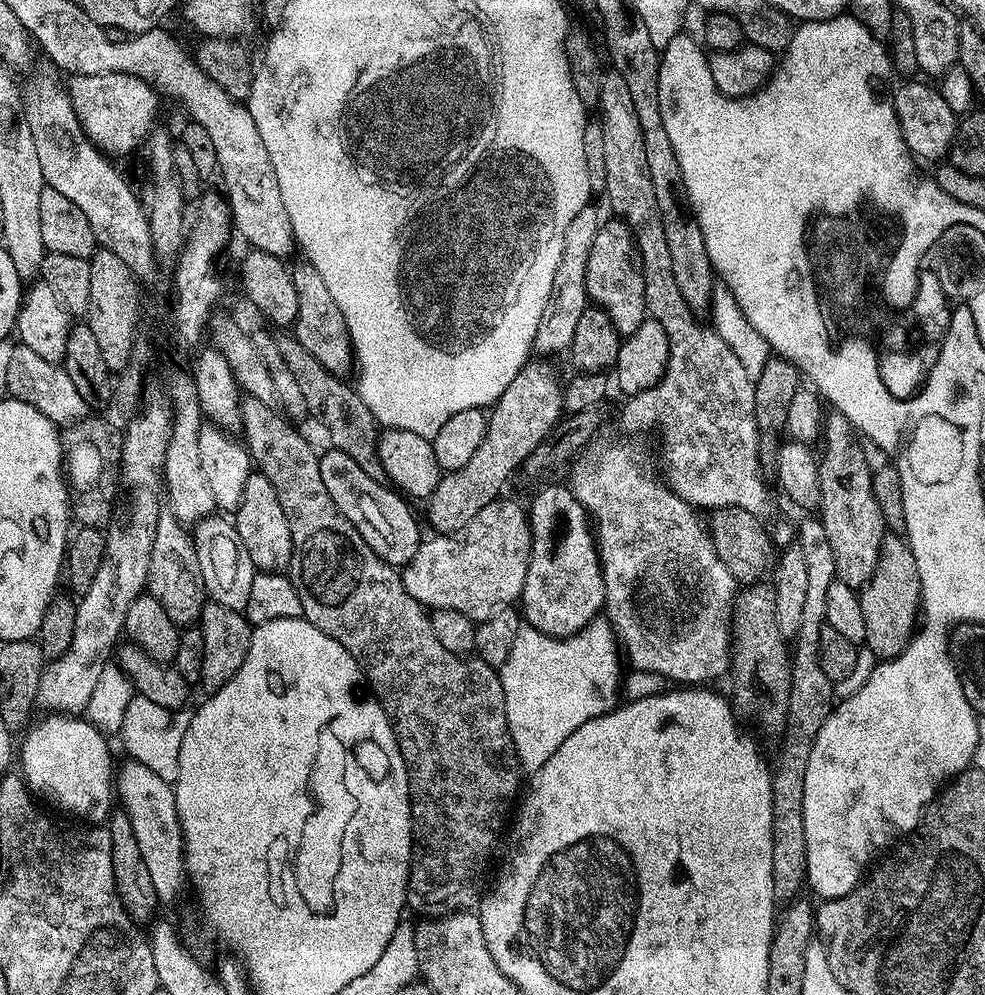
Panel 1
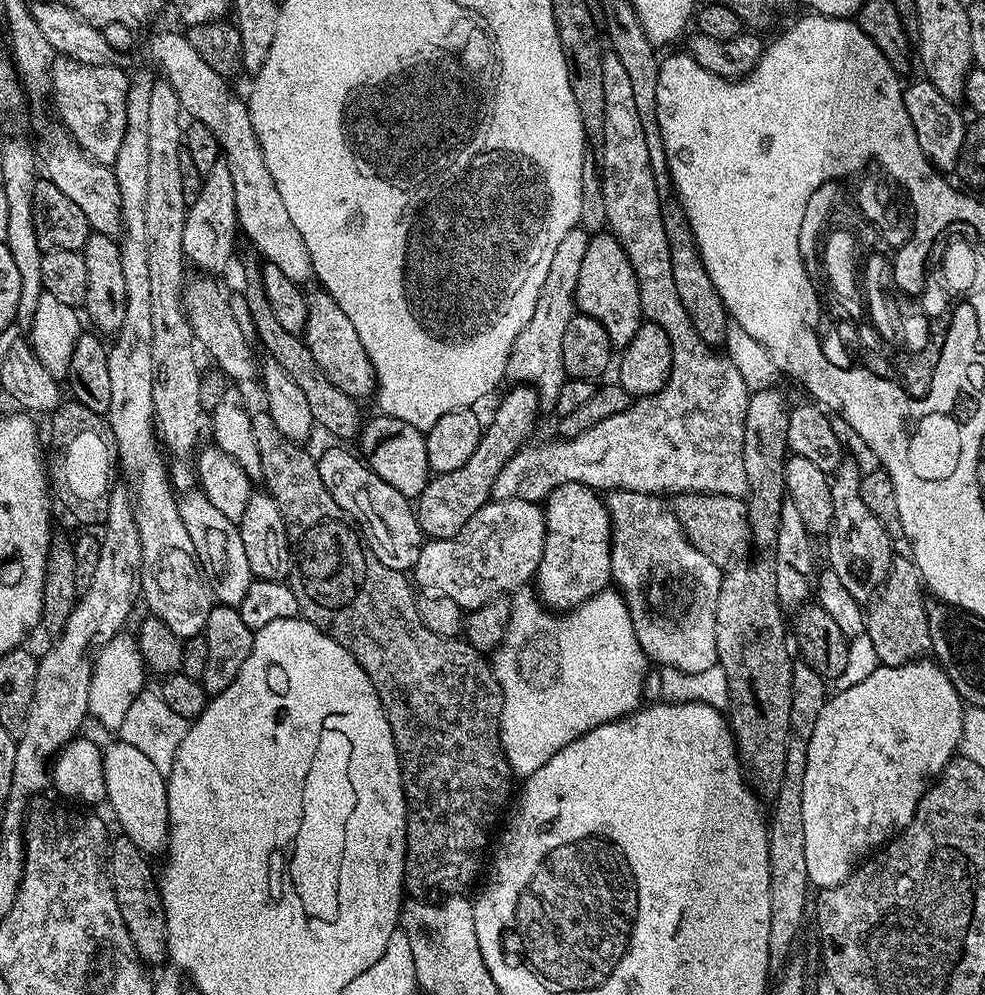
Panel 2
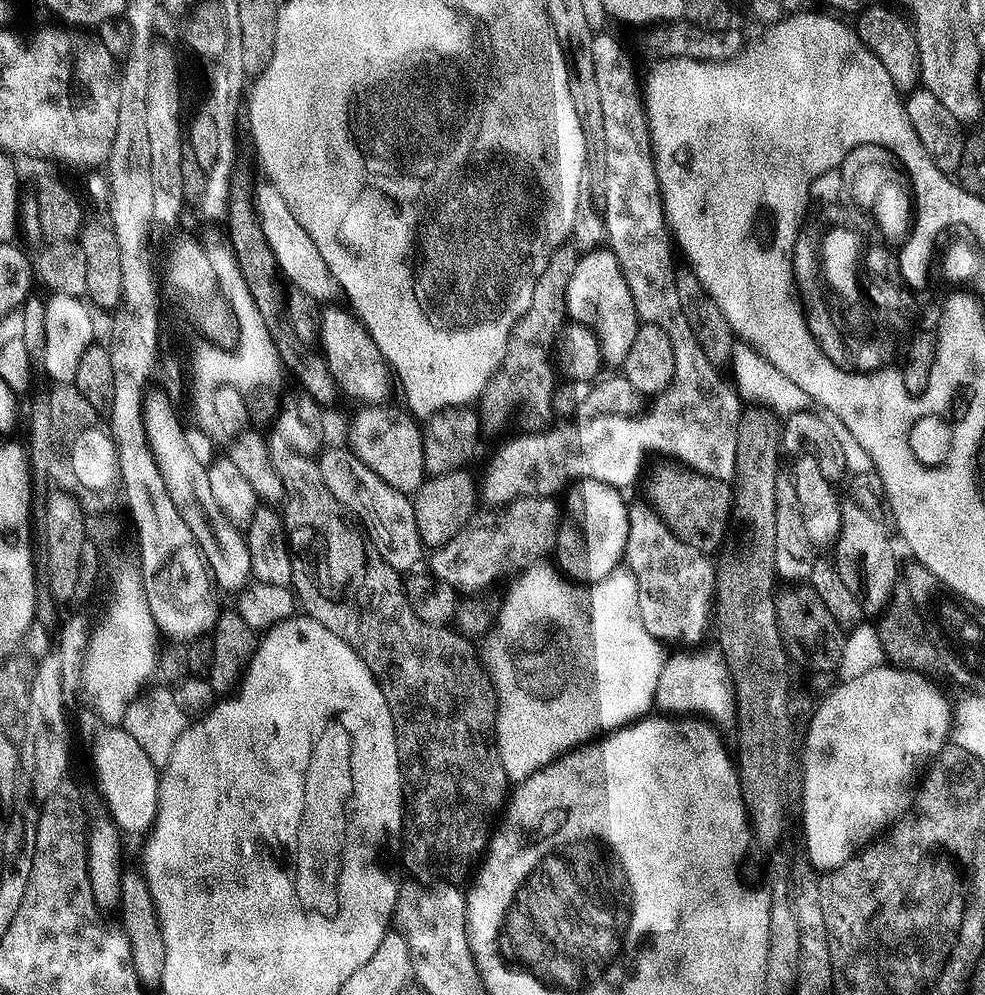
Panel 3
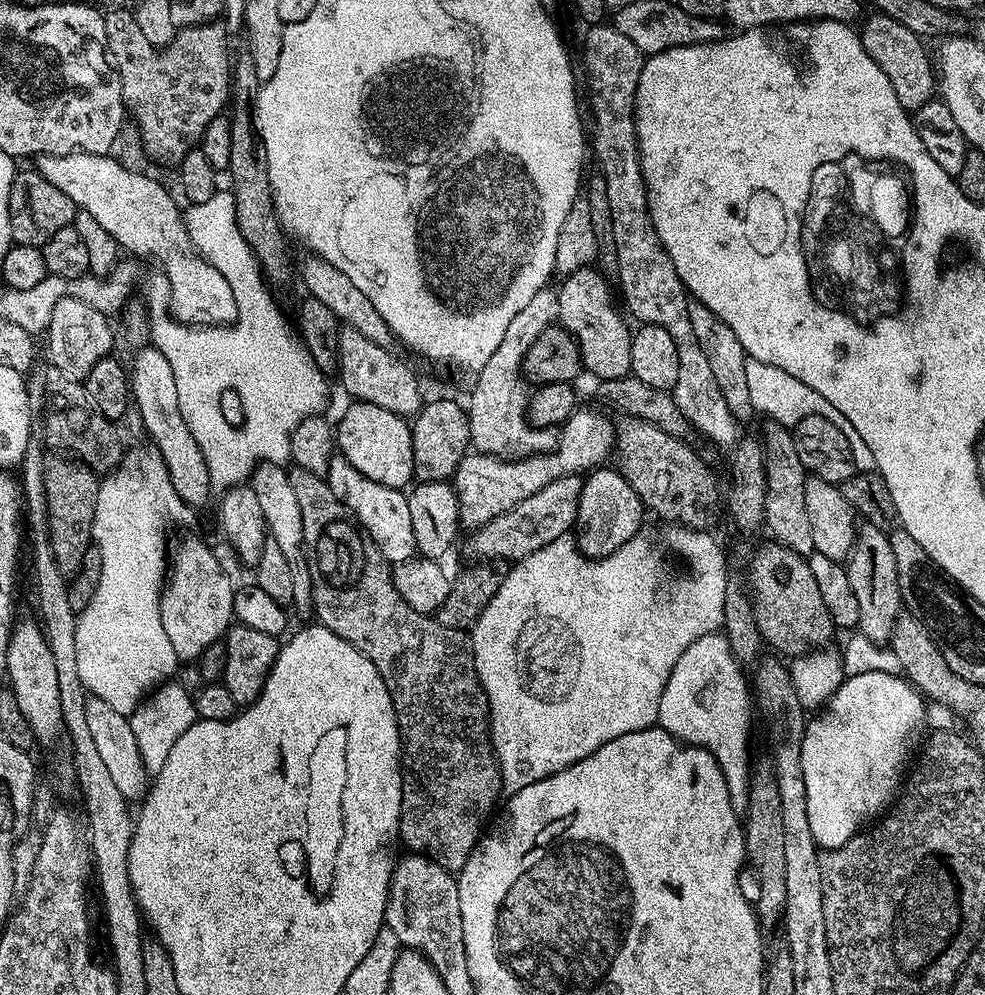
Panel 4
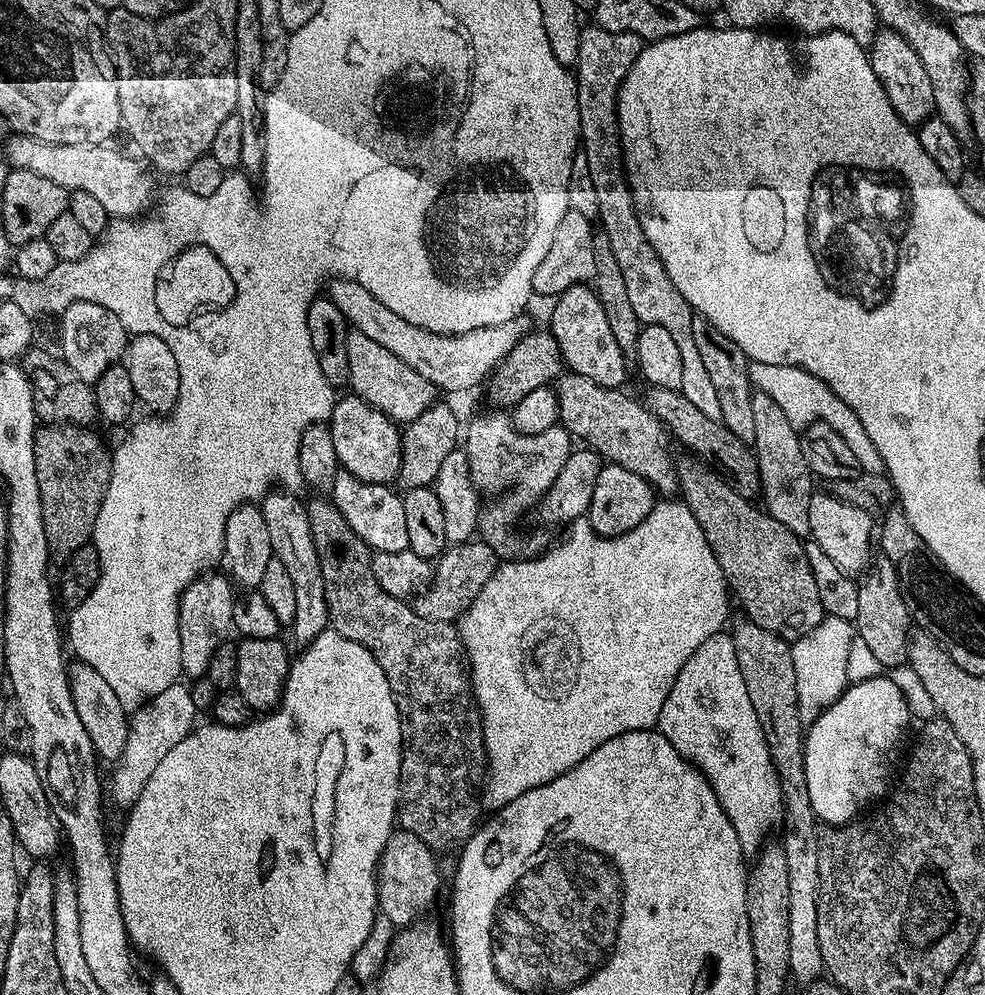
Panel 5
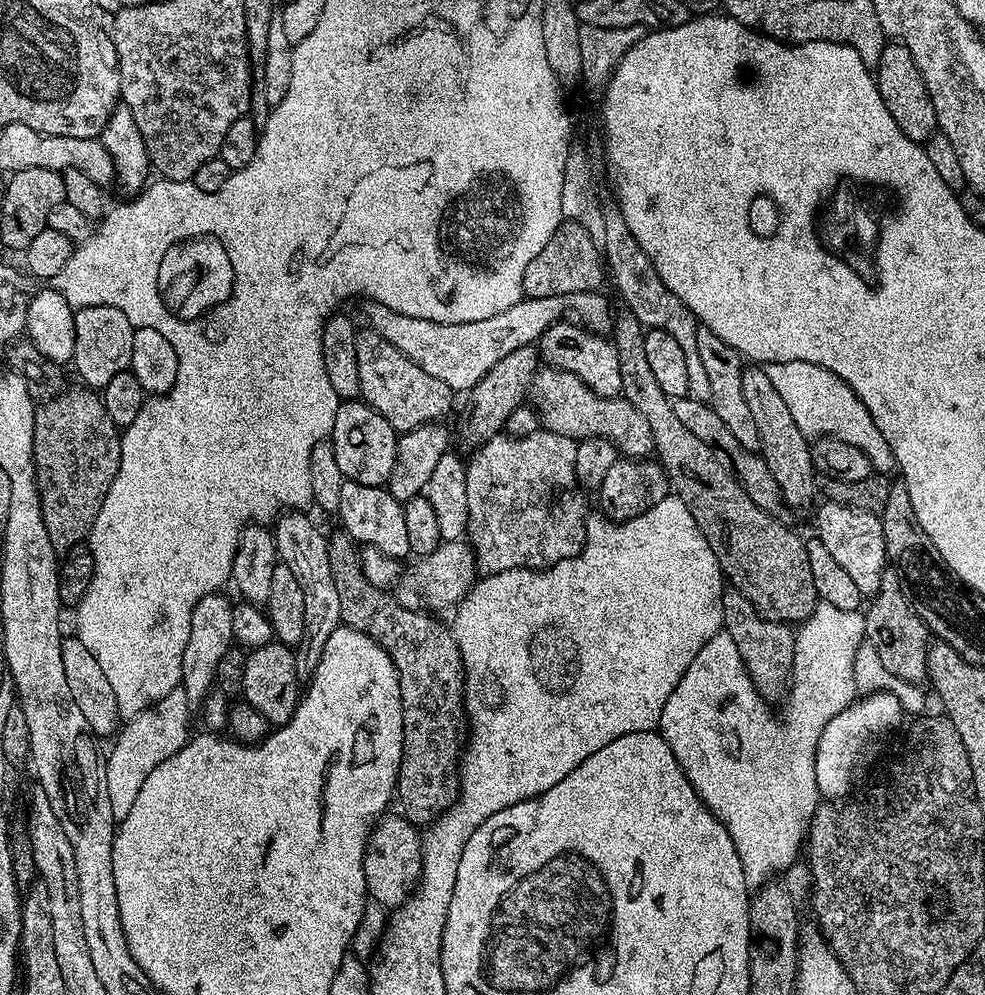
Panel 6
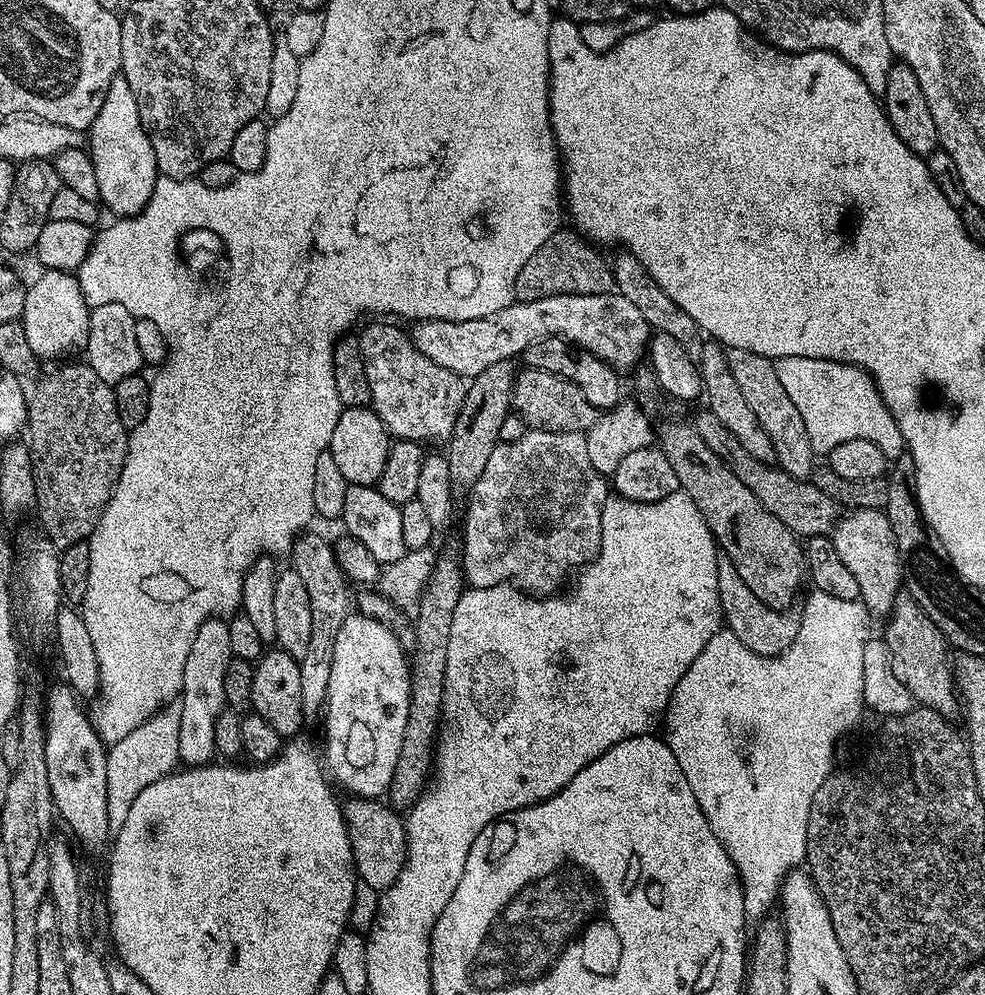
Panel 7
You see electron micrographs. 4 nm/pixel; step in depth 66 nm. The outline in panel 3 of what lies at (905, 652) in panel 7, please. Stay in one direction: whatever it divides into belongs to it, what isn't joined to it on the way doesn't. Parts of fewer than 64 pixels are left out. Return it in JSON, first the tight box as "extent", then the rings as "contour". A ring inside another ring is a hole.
{"extent":[834,502,898,617],"contour":[[[851,502],[841,503],[840,513],[842,514],[840,537],[834,545],[836,569],[838,574],[842,574],[842,582],[858,585],[860,605],[865,617],[879,617],[893,599],[892,591],[898,588],[898,564],[896,568],[896,552],[892,549],[891,538],[888,537],[890,529],[882,526],[882,522],[877,522],[875,518],[870,518],[866,510]]]}

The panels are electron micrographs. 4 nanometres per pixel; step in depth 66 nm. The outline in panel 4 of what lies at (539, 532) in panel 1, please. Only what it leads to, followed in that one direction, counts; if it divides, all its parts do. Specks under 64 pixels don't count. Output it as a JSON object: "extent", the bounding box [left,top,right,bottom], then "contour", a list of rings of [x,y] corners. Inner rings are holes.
{"extent":[575,466,646,558],"contour":[[[600,466],[584,480],[575,527],[580,528],[578,547],[585,556],[599,558],[609,556],[626,541],[632,540],[641,531],[640,523],[646,517],[646,509],[634,486],[630,486],[624,473],[615,467]]]}

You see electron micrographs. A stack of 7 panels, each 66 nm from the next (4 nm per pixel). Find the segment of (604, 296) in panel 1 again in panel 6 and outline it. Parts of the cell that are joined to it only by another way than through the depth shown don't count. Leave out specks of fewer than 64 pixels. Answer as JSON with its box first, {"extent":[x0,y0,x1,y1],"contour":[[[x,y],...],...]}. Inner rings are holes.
{"extent":[538,322,622,396],"contour":[[[557,322],[540,336],[538,355],[549,368],[566,370],[574,378],[582,378],[590,390],[599,396],[620,396],[622,390],[622,370],[618,367],[616,345],[603,335],[588,331],[579,324]]]}

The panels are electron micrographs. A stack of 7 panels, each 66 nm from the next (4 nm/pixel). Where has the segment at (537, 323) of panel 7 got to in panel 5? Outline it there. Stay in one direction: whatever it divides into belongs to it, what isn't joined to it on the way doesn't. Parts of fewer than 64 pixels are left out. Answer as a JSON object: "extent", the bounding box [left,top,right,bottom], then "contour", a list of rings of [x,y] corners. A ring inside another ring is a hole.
{"extent":[326,279,530,392],"contour":[[[333,279],[327,285],[326,296],[334,302],[334,306],[338,306],[338,310],[342,310],[342,314],[346,314],[349,325],[355,331],[366,334],[366,338],[378,342],[378,346],[386,346],[386,350],[402,358],[410,370],[418,370],[422,378],[435,384],[437,389],[444,391],[445,388],[448,392],[468,392],[483,380],[485,383],[496,365],[510,350],[514,350],[517,342],[530,330],[530,324],[524,318],[517,318],[498,326],[470,330],[466,334],[439,336],[437,332],[422,330],[406,322],[406,318],[398,318],[390,306],[382,306],[382,302],[378,302],[378,298],[374,298],[366,286],[353,280]]]}

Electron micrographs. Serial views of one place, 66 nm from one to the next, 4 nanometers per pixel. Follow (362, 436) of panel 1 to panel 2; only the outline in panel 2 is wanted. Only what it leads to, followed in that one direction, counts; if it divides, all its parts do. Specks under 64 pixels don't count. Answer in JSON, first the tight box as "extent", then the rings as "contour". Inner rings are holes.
{"extent":[244,260,362,441],"contour":[[[256,260],[246,261],[244,280],[248,283],[248,312],[252,315],[257,336],[264,343],[265,350],[268,351],[267,355],[274,362],[278,362],[278,366],[282,366],[282,370],[286,370],[286,374],[290,374],[290,378],[294,378],[294,386],[298,386],[298,390],[302,390],[302,394],[306,394],[306,402],[310,402],[313,421],[319,427],[321,424],[330,435],[337,436],[340,439],[337,441],[355,441],[359,437],[362,427],[361,405],[352,397],[342,394],[342,390],[338,390],[338,386],[334,386],[334,382],[330,382],[330,378],[326,378],[322,366],[318,366],[318,362],[314,362],[314,354],[310,354],[303,339],[293,329],[282,326],[282,322],[278,322],[268,301],[268,291],[264,289],[262,264]]]}

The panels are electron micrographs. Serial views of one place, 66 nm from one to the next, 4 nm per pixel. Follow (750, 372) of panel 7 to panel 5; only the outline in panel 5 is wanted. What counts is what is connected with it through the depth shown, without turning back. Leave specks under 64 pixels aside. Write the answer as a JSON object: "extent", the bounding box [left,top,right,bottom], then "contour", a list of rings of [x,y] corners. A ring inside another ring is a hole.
{"extent":[750,391,814,537],"contour":[[[753,391],[750,407],[754,409],[754,442],[751,447],[756,453],[760,471],[763,507],[775,520],[782,522],[786,530],[795,536],[807,537],[810,533],[810,498],[814,491],[814,477],[802,454],[800,432],[786,419],[785,412],[778,407],[778,402],[774,402],[774,398]]]}

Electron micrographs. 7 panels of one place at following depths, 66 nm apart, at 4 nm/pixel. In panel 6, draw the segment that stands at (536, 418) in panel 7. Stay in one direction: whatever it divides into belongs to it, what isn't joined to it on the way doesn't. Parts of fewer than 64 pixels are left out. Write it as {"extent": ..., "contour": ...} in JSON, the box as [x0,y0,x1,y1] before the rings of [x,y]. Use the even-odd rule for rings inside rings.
{"extent":[528,367,653,458],"contour":[[[541,367],[528,388],[528,400],[540,415],[540,427],[545,432],[553,432],[577,442],[601,436],[604,440],[611,440],[628,458],[648,458],[653,455],[650,422],[638,414],[630,401],[620,396],[594,394],[594,390],[590,390],[582,378],[574,378],[574,374],[566,370]]]}

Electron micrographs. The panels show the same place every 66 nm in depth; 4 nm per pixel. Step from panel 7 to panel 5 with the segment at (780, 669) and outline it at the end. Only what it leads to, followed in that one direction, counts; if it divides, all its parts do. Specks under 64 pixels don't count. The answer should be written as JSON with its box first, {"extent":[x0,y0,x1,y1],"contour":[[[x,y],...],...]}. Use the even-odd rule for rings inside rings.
{"extent":[658,615,854,854],"contour":[[[825,615],[814,630],[810,630],[801,640],[792,644],[792,661],[798,686],[798,706],[801,721],[811,722],[826,711],[848,687],[846,678],[846,658],[854,639],[853,621]],[[721,630],[694,654],[678,670],[678,678],[674,678],[674,686],[670,686],[670,694],[666,694],[666,702],[662,702],[662,714],[658,730],[678,750],[682,759],[687,760],[708,780],[714,790],[726,818],[730,818],[730,826],[734,826],[734,834],[738,834],[740,848],[746,854],[759,853],[764,847],[772,827],[777,827],[782,816],[780,799],[780,779],[768,749],[768,739],[764,736],[762,726],[758,722],[758,714],[754,714],[754,706],[750,706],[750,694],[746,694],[746,682],[742,682],[742,670],[738,666],[738,658],[734,650],[734,642],[727,631]]]}

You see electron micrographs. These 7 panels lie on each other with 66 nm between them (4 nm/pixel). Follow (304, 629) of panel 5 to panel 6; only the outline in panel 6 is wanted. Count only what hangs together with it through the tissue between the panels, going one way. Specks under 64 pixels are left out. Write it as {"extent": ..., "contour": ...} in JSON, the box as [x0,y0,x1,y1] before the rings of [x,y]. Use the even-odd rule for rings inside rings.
{"extent":[274,510,342,678],"contour":[[[288,510],[275,521],[274,535],[276,537],[276,554],[279,563],[284,564],[298,578],[298,586],[302,586],[302,594],[306,598],[304,612],[306,614],[306,630],[302,634],[302,642],[295,645],[296,653],[296,673],[302,678],[311,677],[315,672],[318,662],[322,658],[322,650],[326,646],[326,638],[334,634],[336,628],[342,624],[342,602],[338,602],[338,586],[334,584],[334,570],[330,570],[330,552],[328,550],[329,537],[320,533],[320,528],[311,520],[304,516],[303,511]]]}

